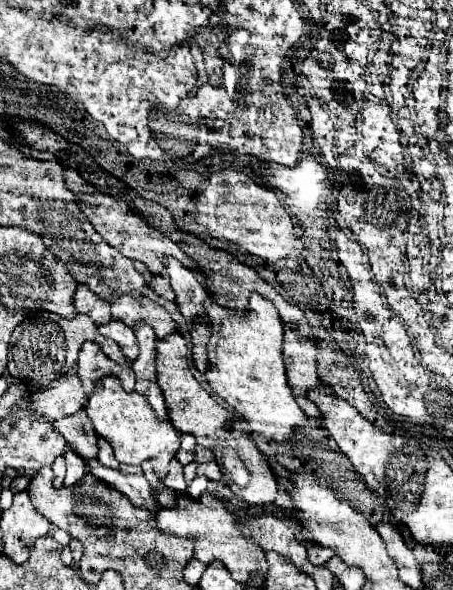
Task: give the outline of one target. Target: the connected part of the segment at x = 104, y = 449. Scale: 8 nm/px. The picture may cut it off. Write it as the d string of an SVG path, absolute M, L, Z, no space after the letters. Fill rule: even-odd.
M98 439L98 461L100 463L104 463L104 467L112 467L112 469L116 469L118 471L118 467L120 467L120 463L116 461L116 457L114 457L114 453L112 453L112 447L104 441L104 439Z

